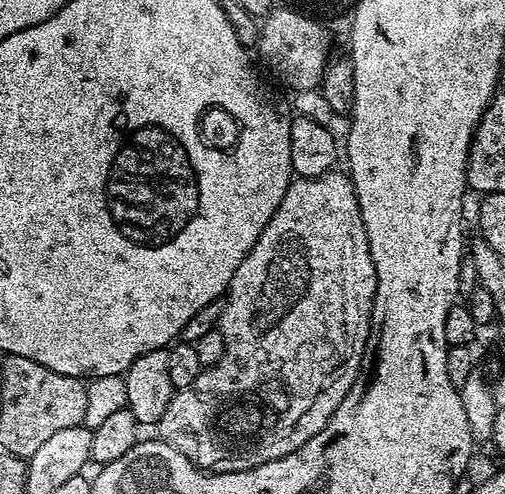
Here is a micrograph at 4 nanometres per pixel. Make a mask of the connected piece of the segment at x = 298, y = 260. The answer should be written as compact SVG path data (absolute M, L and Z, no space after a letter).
M329 172L317 178L296 178L288 186L286 196L282 196L282 204L274 212L274 216L266 224L262 236L250 248L250 252L238 264L234 276L230 280L224 298L224 311L220 317L218 329L224 337L224 354L216 365L201 369L198 380L190 384L190 388L177 390L172 395L166 412L160 417L158 423L159 437L172 443L178 449L187 451L188 433L191 430L201 430L212 442L221 442L224 447L220 450L221 471L249 470L255 466L266 464L270 460L278 460L286 456L294 449L292 433L305 422L308 425L309 435L322 432L334 416L338 404L350 392L354 380L360 374L360 364L364 360L364 349L368 343L368 333L372 327L372 301L376 295L376 273L374 272L374 260L370 256L370 244L366 236L366 228L362 224L362 212L358 208L358 196L352 187L352 179L347 173Z

